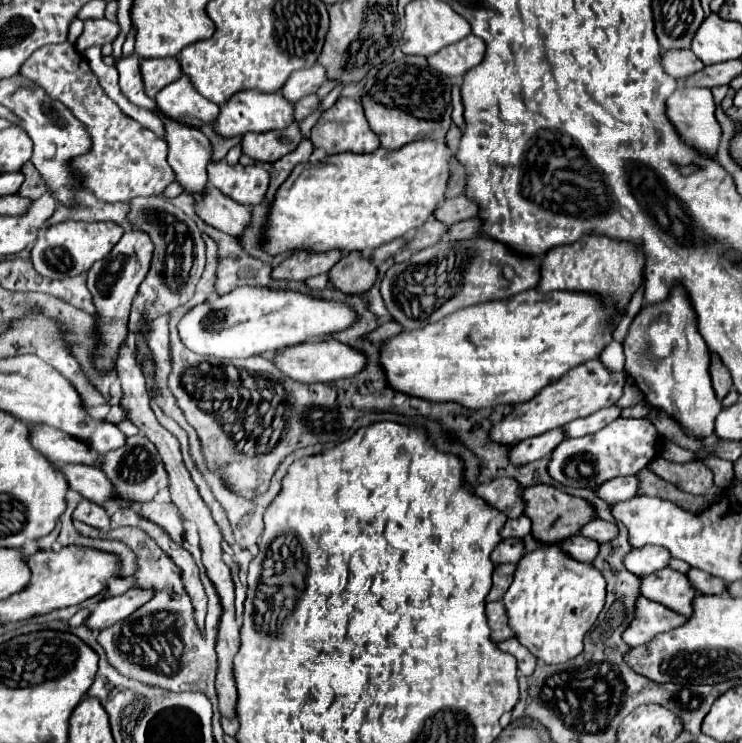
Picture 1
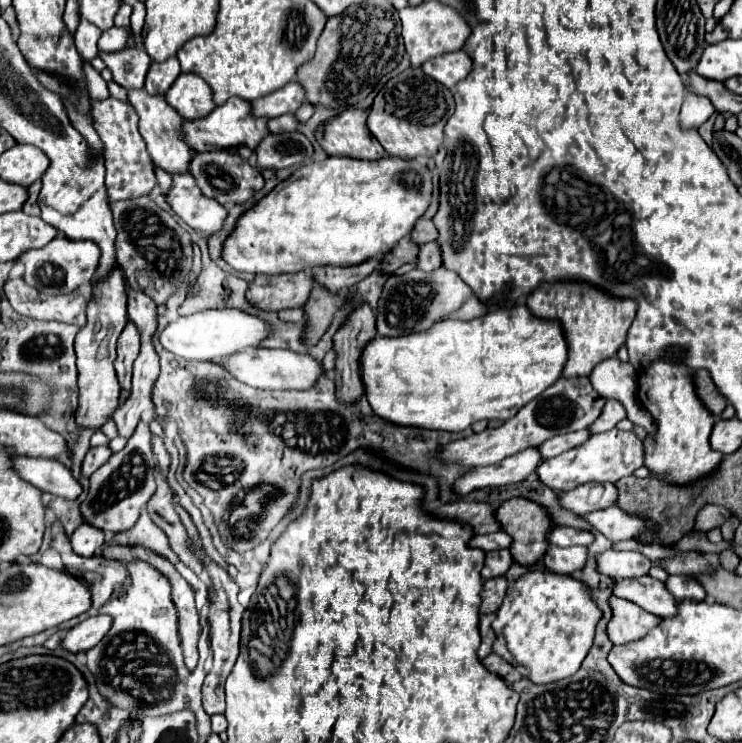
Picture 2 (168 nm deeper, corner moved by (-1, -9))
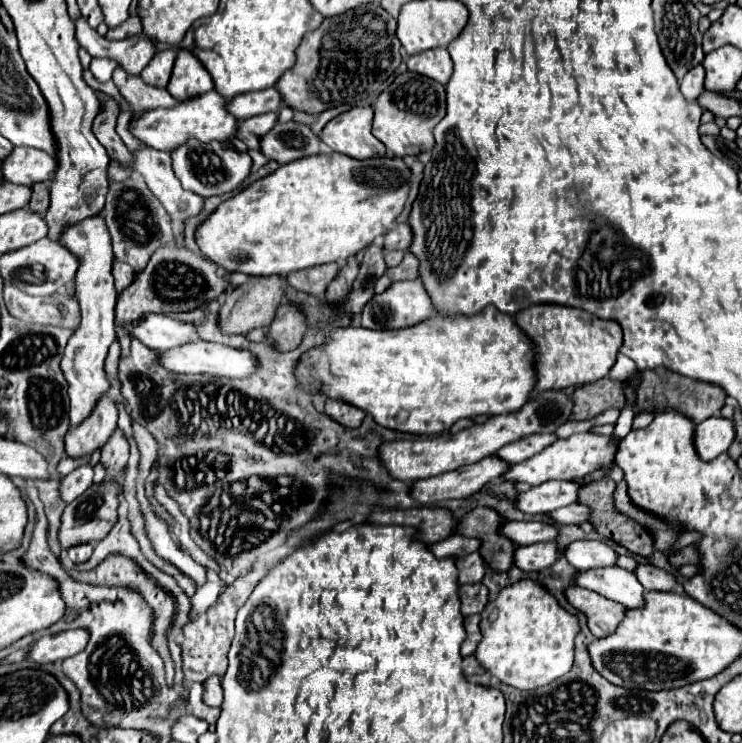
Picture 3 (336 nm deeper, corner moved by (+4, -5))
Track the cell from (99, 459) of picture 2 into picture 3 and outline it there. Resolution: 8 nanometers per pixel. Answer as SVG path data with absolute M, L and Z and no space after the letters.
M81 465L73 473L69 473L67 477L61 479L59 495L65 503L71 503L79 495L83 495L91 485L93 485L93 467L91 465Z

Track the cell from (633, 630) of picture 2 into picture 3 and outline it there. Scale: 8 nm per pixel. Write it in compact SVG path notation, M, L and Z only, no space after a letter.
M567 587L565 589L567 601L587 617L587 627L595 637L607 637L617 627L617 621L625 615L625 609L615 601L601 597L595 591L583 587Z

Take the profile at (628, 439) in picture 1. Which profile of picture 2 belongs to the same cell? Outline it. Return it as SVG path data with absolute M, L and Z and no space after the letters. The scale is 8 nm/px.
M610 429L604 433L596 433L580 447L574 447L558 457L544 459L538 467L538 477L544 485L554 489L556 493L564 493L576 489L584 483L614 483L622 477L632 475L638 467L644 465L644 443L636 437L634 431L620 431Z

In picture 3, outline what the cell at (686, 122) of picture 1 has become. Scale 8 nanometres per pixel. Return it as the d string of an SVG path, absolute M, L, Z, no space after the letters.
M697 65L697 67L689 69L689 73L681 79L681 93L687 101L695 101L701 95L701 91L705 91L703 79L705 79L703 65Z

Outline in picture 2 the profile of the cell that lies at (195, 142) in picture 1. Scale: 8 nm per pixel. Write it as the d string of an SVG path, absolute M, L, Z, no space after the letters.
M144 89L140 91L128 91L128 101L130 105L136 109L138 117L140 117L140 123L138 123L138 129L148 145L148 153L152 157L152 161L172 173L172 175L178 175L178 173L188 173L190 171L190 159L194 157L194 151L192 147L186 143L186 135L182 133L182 117L166 103L164 97L150 97Z

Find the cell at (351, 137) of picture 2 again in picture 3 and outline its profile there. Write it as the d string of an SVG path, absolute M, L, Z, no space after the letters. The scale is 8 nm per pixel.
M353 107L331 119L325 125L321 139L333 151L349 155L353 159L383 157L385 145L371 133L371 121L371 107Z

